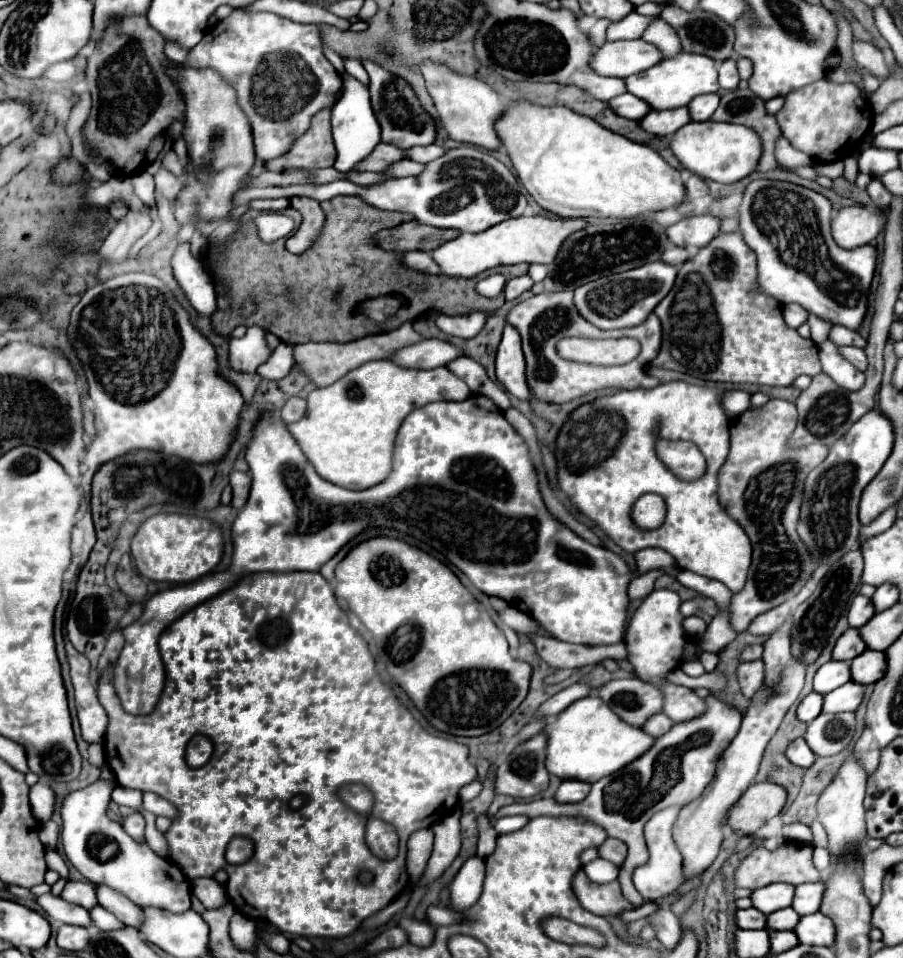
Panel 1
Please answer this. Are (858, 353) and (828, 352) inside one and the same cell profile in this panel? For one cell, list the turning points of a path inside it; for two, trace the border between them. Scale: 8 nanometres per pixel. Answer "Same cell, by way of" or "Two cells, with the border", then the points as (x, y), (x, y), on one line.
Two cells, with the border (839, 347), (838, 352), (841, 353), (841, 355), (848, 362), (850, 362), (850, 364), (853, 364), (858, 370), (860, 370), (860, 372), (865, 372)

